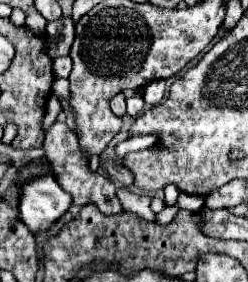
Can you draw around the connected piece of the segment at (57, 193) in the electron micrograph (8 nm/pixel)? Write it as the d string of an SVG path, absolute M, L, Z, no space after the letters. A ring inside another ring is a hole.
M39 175L21 185L19 217L33 231L45 231L55 223L71 205L71 195L65 193L55 177Z

